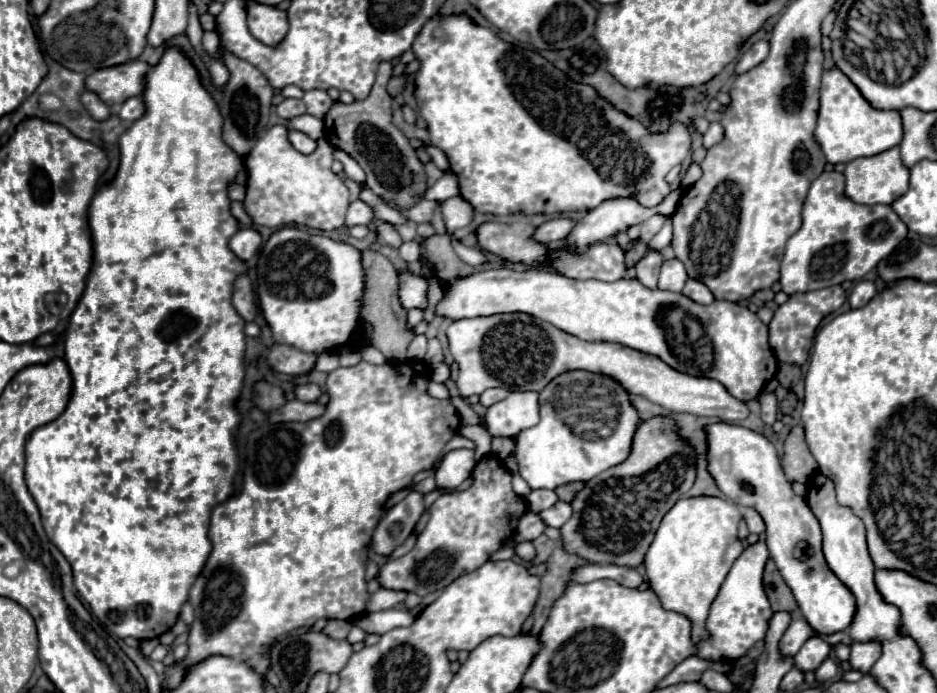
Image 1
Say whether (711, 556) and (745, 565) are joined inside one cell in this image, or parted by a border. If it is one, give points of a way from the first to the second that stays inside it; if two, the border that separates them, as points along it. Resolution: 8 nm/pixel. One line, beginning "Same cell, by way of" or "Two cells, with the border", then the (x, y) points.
Two cells, with the border (707, 638), (708, 633), (705, 629), (705, 621), (707, 620), (711, 605), (725, 577), (729, 574), (733, 563), (743, 553), (745, 545)

